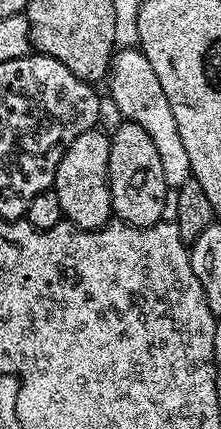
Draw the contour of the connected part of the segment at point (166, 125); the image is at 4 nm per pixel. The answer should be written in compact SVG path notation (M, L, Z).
M125 47L113 55L106 84L112 87L112 100L116 103L117 110L121 112L121 117L124 120L132 120L138 126L142 126L146 134L150 134L154 147L158 149L158 158L162 158L162 174L166 174L169 189L179 190L187 180L192 179L190 158L182 146L182 137L178 134L178 122L174 122L170 102L166 94L162 94L162 86L154 74L154 66L150 66L150 62L146 62L144 55L135 47Z

